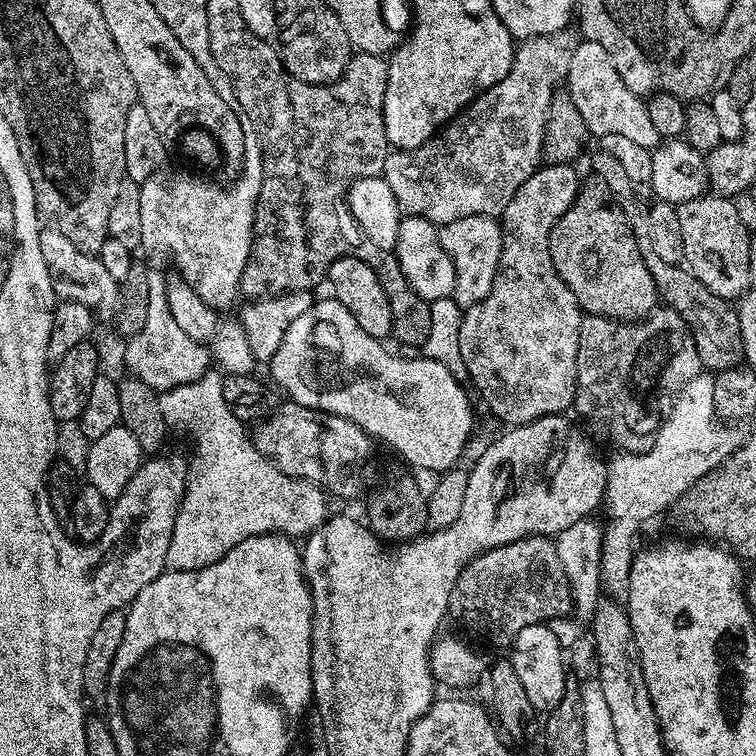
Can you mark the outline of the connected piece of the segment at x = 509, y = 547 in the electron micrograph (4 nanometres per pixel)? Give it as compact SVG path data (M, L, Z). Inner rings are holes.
M527 536L473 558L458 574L458 582L448 603L448 616L456 619L466 631L473 632L492 644L504 646L511 645L518 630L567 617L572 611L572 588L559 562L555 539L546 536Z

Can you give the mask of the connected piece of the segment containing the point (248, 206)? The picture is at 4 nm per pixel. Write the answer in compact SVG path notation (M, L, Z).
M180 176L173 184L167 184L164 180L153 178L145 180L140 184L140 197L142 198L142 245L145 249L149 248L152 252L165 252L170 259L176 263L176 268L181 272L183 283L189 284L192 289L206 301L211 308L225 310L231 306L235 300L238 300L240 291L240 279L242 270L246 266L249 256L252 252L252 237L254 235L254 217L256 215L256 201L260 198L260 185L253 182L247 184L246 181L240 180L237 184L232 184L229 188L219 188L216 184L207 184L204 180L195 180L192 176Z

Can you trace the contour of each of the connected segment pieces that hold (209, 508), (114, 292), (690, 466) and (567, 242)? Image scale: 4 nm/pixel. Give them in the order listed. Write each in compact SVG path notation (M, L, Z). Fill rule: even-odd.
M209 370L204 373L201 380L196 380L192 384L183 384L178 388L170 389L172 396L166 395L165 392L160 393L164 397L164 421L167 422L169 429L176 430L176 428L185 428L186 431L192 432L192 440L196 443L196 449L193 450L192 456L188 460L188 479L187 487L184 490L184 497L180 503L178 514L174 518L174 534L170 534L170 550L166 550L165 569L170 572L197 572L199 568L210 566L214 562L218 562L230 550L234 550L234 546L238 546L238 542L242 542L251 536L267 536L269 534L283 534L289 538L307 538L315 528L320 528L322 525L328 523L330 517L333 515L332 509L333 501L330 499L329 493L324 489L319 488L317 484L312 484L309 480L300 480L297 476L288 476L284 471L266 459L260 451L252 444L252 437L249 429L246 427L245 421L237 418L230 410L230 406L226 406L226 398L222 398L223 379L214 374L215 371Z
M41 227L39 232L39 250L40 260L46 262L48 279L52 289L55 290L60 300L78 302L82 306L92 309L97 317L111 317L115 313L120 302L121 285L114 278L110 278L110 274L106 271L106 266L102 266L99 255L91 256L82 250L78 250L78 246L74 246L74 242L68 241L67 237L63 237L58 230L45 227Z
M701 374L690 378L678 394L676 404L664 419L664 425L656 432L656 441L650 450L645 452L615 453L613 460L607 461L608 477L604 487L604 503L602 512L608 515L603 521L604 545L601 554L601 578L603 591L611 599L624 602L628 599L630 586L630 570L632 560L638 548L632 543L640 532L643 524L651 522L655 516L671 509L680 495L698 478L710 474L734 450L740 447L742 436L735 432L716 415L714 406L714 379L711 375Z
M589 178L581 183L570 210L566 210L566 214L562 214L562 218L558 218L558 222L550 234L550 258L554 262L554 270L558 270L562 282L566 282L566 286L570 286L581 313L627 322L645 319L658 307L654 280L646 268L642 254L639 253L634 230L630 230L630 222L626 222L626 214L622 214L622 206L618 206L614 194L610 194L610 186L606 186L606 182Z

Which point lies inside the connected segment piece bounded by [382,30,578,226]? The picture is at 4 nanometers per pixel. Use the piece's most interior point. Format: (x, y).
(473, 166)

